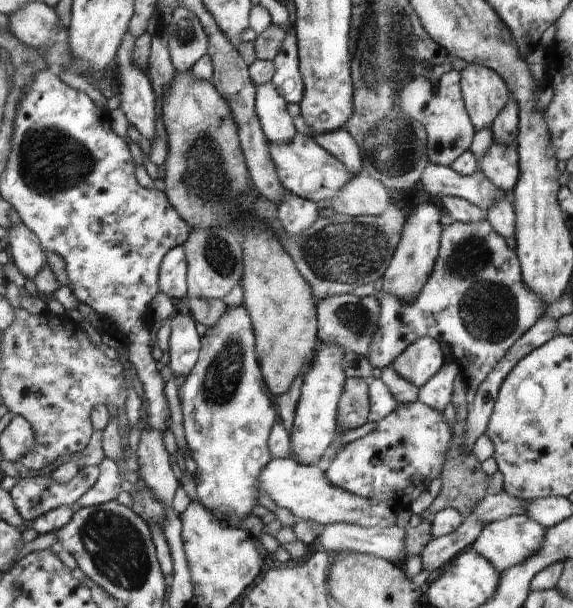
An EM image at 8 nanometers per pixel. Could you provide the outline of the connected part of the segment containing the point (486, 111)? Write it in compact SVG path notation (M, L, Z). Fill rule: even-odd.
M477 63L468 64L460 73L462 96L471 125L479 131L491 128L510 101L507 82L494 69Z

